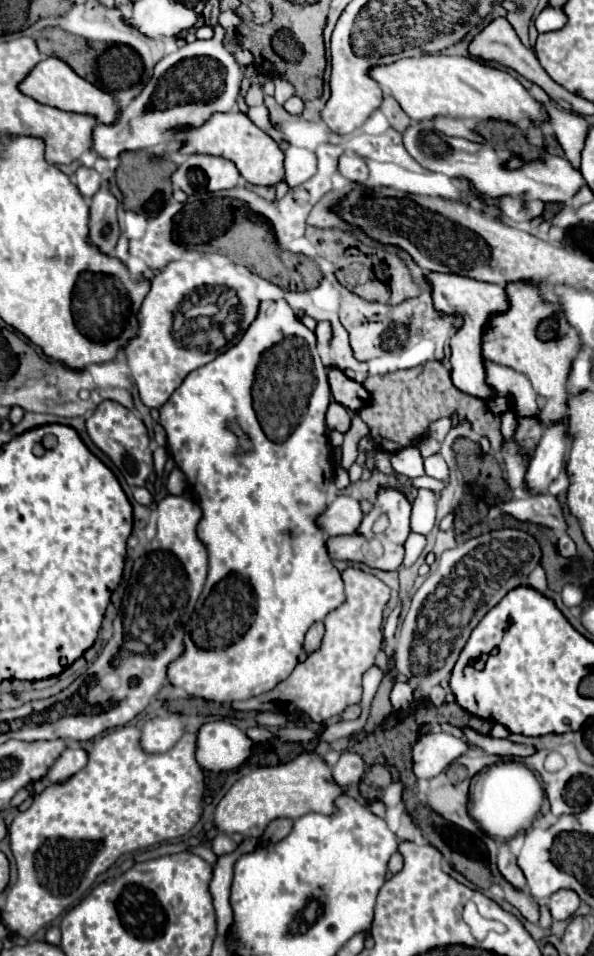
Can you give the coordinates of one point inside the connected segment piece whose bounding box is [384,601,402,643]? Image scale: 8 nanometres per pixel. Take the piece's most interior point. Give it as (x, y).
(392, 622)

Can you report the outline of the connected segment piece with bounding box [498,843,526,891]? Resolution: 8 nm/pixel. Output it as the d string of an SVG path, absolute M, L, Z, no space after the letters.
M502 843L500 845L500 855L498 855L498 869L500 873L504 875L506 881L510 881L516 889L526 889L526 879L524 879L524 873L522 869L518 867L516 863L516 855L512 853L510 845L508 843Z

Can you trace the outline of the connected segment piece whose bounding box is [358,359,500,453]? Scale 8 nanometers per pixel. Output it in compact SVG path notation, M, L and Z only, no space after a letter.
M430 359L424 365L418 365L414 369L386 373L386 375L396 375L396 377L370 377L368 375L364 379L362 383L364 389L374 391L374 393L368 393L370 395L368 405L358 409L358 415L368 425L370 439L378 451L396 453L412 445L420 437L428 435L428 425L432 421L442 419L442 417L452 417L454 411L458 413L460 419L468 419L478 435L486 435L494 449L500 447L500 427L498 427L494 413L488 409L484 401L468 397L466 393L456 389L452 385L448 369L438 359Z

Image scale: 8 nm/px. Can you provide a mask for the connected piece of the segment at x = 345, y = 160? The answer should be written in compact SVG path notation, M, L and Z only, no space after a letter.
M344 153L338 159L338 171L340 175L344 175L348 181L354 181L354 183L366 183L368 179L366 161L354 153Z

